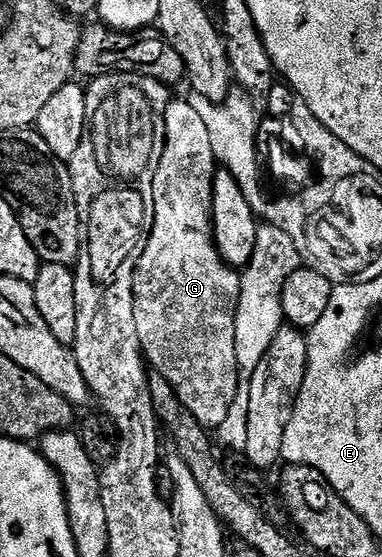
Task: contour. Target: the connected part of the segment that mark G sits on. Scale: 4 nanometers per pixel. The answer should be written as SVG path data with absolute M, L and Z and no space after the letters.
M187 98L176 99L164 108L168 115L168 163L176 163L180 171L200 171L200 203L204 203L204 231L196 227L196 211L188 211L192 195L196 195L196 179L168 179L172 171L164 171L160 163L160 175L156 175L156 235L146 235L144 248L140 251L140 260L136 263L136 272L132 275L130 300L134 313L136 336L141 352L149 364L159 371L171 387L175 387L176 396L184 402L184 409L194 416L206 429L217 429L226 421L230 407L238 389L239 367L235 357L235 315L238 309L240 278L216 249L216 240L212 229L212 180L218 171L218 160L210 145L210 135L202 117L193 109Z

